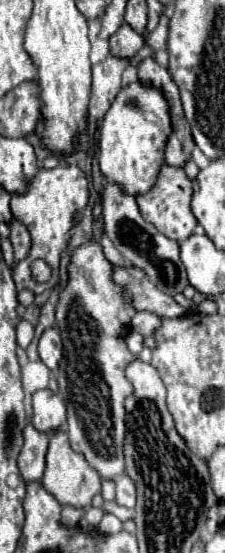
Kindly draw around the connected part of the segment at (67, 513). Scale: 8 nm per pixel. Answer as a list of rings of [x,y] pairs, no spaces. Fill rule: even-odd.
[[[66,505],[66,507],[62,509],[62,523],[68,525],[68,527],[72,527],[72,525],[76,525],[76,523],[84,517],[84,513],[86,513],[86,507],[84,507],[84,509],[76,509],[76,507]]]

